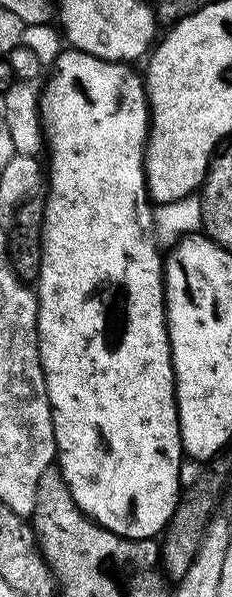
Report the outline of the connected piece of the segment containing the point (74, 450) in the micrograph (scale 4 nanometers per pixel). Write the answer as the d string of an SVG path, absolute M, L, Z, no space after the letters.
M75 49L61 50L54 64L52 76L46 79L43 84L43 91L39 95L39 124L42 128L43 138L46 140L46 154L48 153L48 165L46 161L46 190L45 215L43 228L43 248L41 255L41 271L38 282L35 284L36 300L38 301L38 337L40 338L40 360L44 370L44 380L48 390L48 400L52 410L52 424L54 425L54 437L56 438L56 459L60 472L64 474L66 485L74 497L77 505L89 515L96 523L102 524L107 531L112 531L116 535L121 535L127 539L151 539L159 536L172 520L172 514L176 511L176 505L180 501L182 494L182 482L180 483L180 459L182 460L182 448L180 446L180 422L176 412L176 375L172 371L172 346L168 340L168 321L164 314L164 259L162 258L162 248L157 243L153 234L153 204L148 198L148 187L144 183L144 147L147 145L149 128L149 105L145 91L145 80L141 72L135 71L135 66L124 61L113 61L110 59L100 59L96 55L91 55L85 51Z

